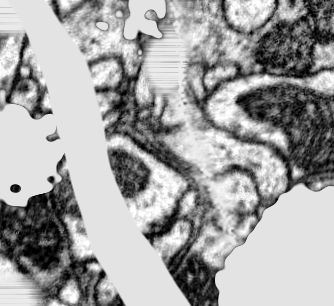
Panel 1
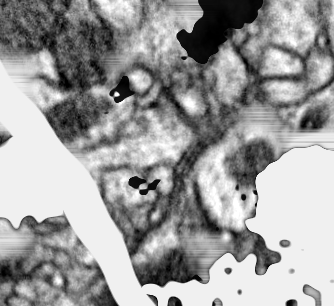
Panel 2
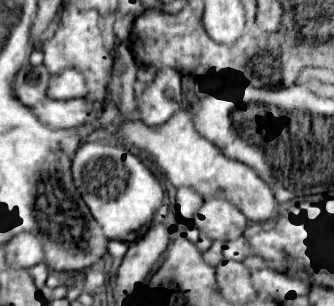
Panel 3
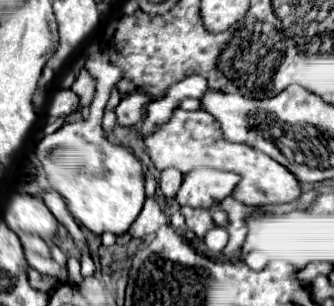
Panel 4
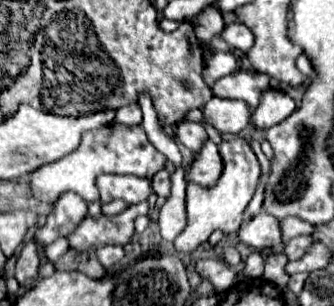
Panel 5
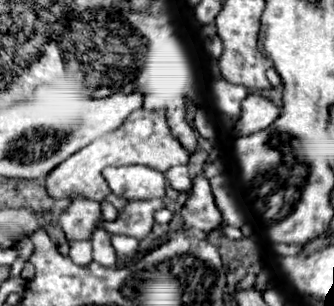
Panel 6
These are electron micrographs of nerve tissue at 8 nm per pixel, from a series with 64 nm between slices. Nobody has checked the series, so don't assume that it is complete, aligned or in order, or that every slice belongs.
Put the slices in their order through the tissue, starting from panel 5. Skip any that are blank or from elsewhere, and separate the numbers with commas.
5, 6, 4, 2, 1, 3

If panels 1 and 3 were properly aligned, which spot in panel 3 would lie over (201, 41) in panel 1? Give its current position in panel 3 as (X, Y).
(184, 54)

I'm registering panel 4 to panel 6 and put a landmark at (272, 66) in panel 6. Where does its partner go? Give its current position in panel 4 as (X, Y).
(48, 65)

